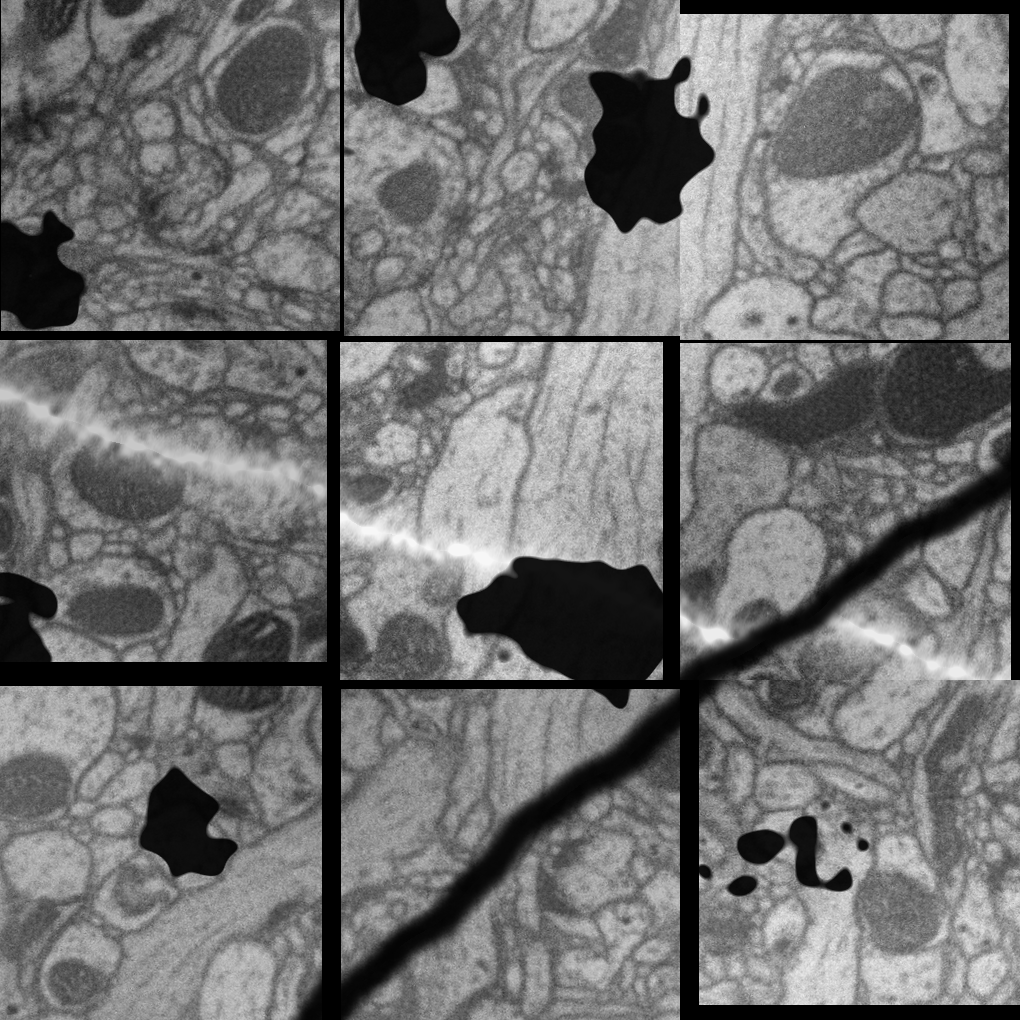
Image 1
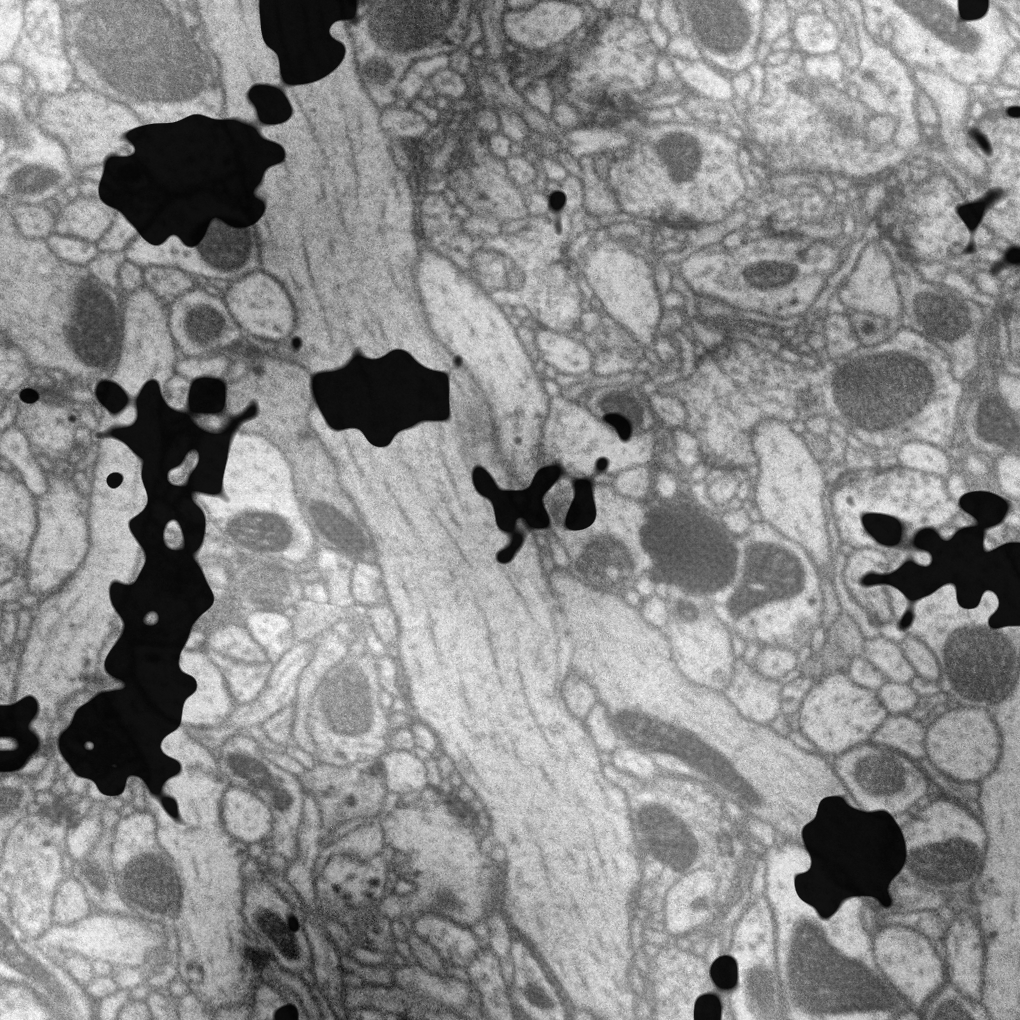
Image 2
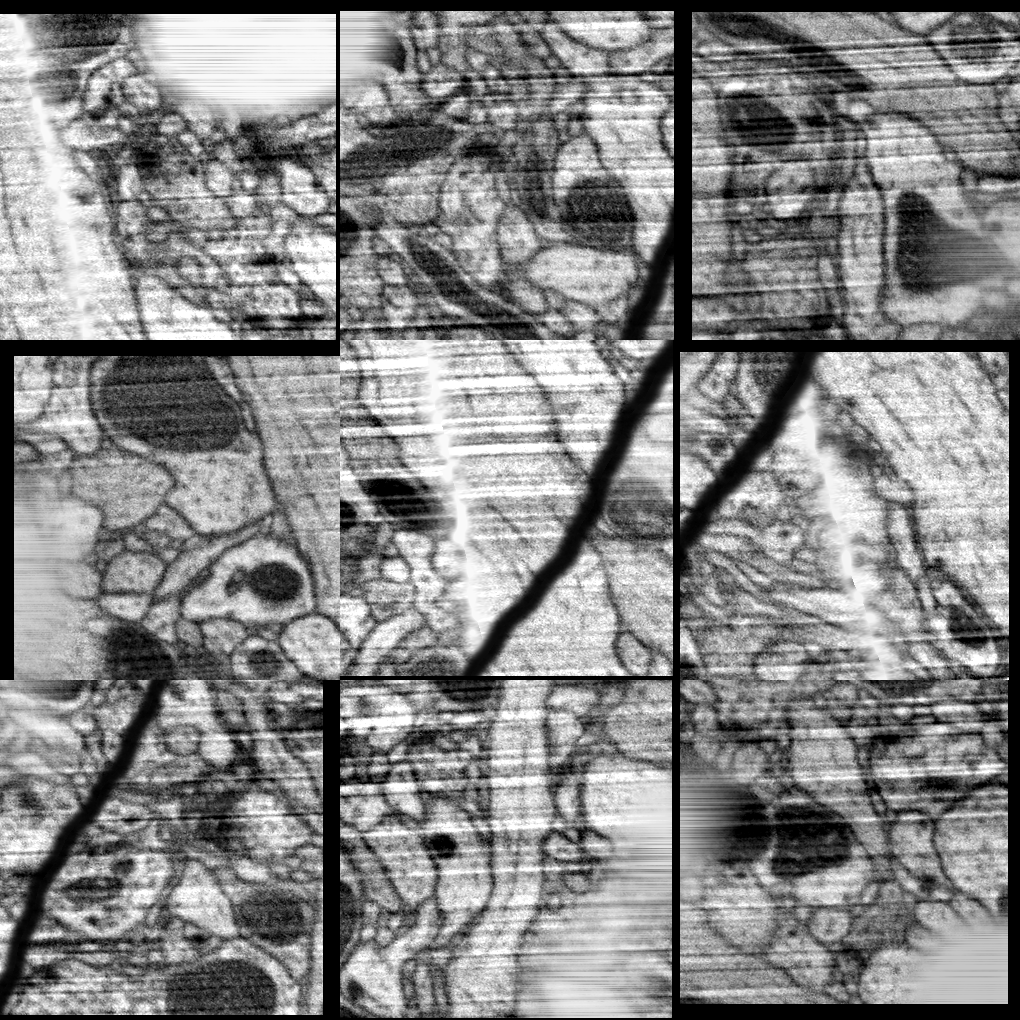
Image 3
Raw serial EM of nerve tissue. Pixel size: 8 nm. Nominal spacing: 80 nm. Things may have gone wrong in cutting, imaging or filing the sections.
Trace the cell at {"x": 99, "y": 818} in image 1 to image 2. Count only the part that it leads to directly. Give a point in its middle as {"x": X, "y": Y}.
{"x": 898, "y": 699}

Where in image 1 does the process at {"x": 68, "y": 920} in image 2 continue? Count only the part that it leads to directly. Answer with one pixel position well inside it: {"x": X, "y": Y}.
{"x": 976, "y": 927}

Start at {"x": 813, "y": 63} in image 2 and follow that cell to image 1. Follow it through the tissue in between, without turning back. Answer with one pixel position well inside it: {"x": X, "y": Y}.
{"x": 163, "y": 157}

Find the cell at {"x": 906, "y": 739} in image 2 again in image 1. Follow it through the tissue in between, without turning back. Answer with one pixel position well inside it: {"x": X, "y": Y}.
{"x": 109, "y": 852}

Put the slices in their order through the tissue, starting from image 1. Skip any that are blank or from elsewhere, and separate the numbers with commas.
1, 3, 2

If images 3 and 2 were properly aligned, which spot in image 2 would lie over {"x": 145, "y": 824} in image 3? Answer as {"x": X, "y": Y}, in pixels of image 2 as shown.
{"x": 830, "y": 212}

